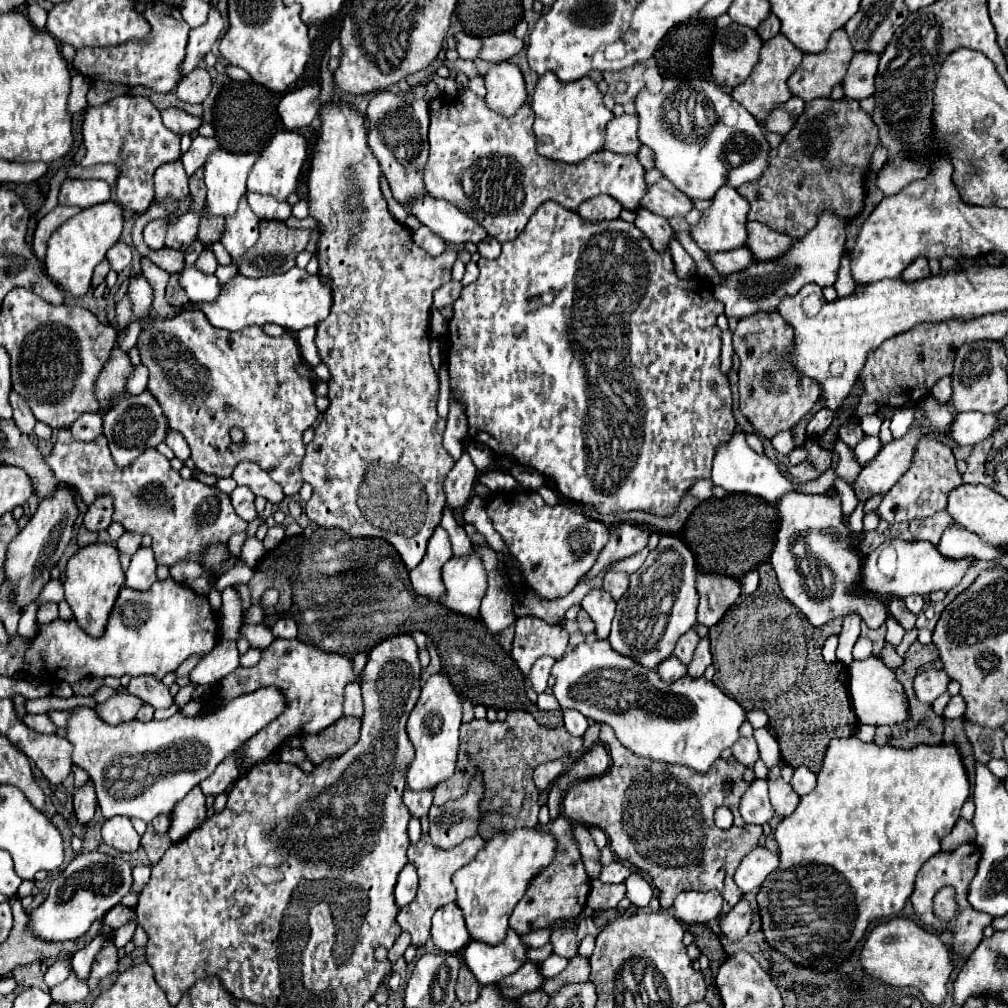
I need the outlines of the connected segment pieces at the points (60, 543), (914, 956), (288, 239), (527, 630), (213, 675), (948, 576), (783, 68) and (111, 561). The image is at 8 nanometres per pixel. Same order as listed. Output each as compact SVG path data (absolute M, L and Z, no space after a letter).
M60 485L60 489L54 489L54 493L40 501L38 511L32 515L28 525L12 539L8 545L8 557L6 557L6 579L10 581L16 601L20 609L24 609L40 591L40 587L50 579L50 569L58 563L62 557L66 545L72 539L72 527L78 517L76 507L76 493L68 485Z
M894 917L870 931L860 951L860 965L868 977L878 979L886 987L918 987L932 1005L938 1005L948 993L952 949L938 935L918 927L912 919Z
M260 221L260 239L258 243L238 261L238 269L244 277L268 277L268 275L278 275L286 273L294 267L296 255L306 249L310 241L310 231L308 229L290 229L284 221Z
M518 617L516 619L516 635L512 643L512 659L518 669L526 675L530 673L530 665L538 657L554 657L560 659L568 645L568 633L564 627L548 625L538 617Z
M220 639L216 643L216 647L192 669L190 681L198 683L198 685L218 683L224 675L232 673L238 665L240 665L240 661L238 661L236 641Z
M892 539L882 543L878 549L874 549L862 569L860 587L864 591L872 591L874 595L894 595L894 597L908 597L908 595L930 595L934 591L948 591L956 587L966 571L978 563L976 557L962 557L962 559L950 559L942 557L938 553L938 547L930 541L902 541Z
M778 33L774 39L770 39L770 41L766 41L762 45L762 53L760 53L758 65L750 73L748 81L740 83L732 91L732 97L742 107L746 107L758 121L762 121L772 107L776 107L778 103L784 103L788 97L792 97L792 93L788 89L788 79L790 79L790 73L794 73L794 69L800 65L802 57L804 57L804 53L798 51L782 33Z
M92 543L78 549L68 561L64 593L66 601L74 613L76 623L92 637L100 637L106 627L108 613L116 601L120 587L124 585L124 573L120 567L120 553L112 543Z

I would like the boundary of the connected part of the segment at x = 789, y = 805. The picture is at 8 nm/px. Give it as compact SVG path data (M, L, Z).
M782 778L776 781L769 781L769 798L776 811L776 815L780 817L786 817L790 813L794 813L794 807L798 807L798 793L794 793L792 785L784 783Z

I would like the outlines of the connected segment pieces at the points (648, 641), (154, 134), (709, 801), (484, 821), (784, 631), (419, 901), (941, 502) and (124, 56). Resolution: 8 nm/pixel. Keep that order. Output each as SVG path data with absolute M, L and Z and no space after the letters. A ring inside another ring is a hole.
M660 533L658 547L650 551L644 565L630 575L630 587L616 605L616 617L608 637L612 649L632 657L646 669L656 669L660 661L670 657L678 637L696 623L696 575L694 555L684 541L672 533Z
M120 95L104 105L88 107L82 123L82 135L86 145L86 155L80 165L98 165L112 163L118 169L116 177L116 203L130 213L144 213L152 199L152 175L154 171L168 161L178 161L180 151L180 135L170 131L160 117L160 109L148 97Z
M600 725L600 739L612 753L612 767L600 777L576 781L564 793L564 801L562 801L564 817L572 823L600 827L608 835L610 845L614 849L614 853L618 855L618 859L632 863L634 867L638 867L640 871L646 871L652 877L652 881L658 889L658 899L660 899L662 909L670 909L672 901L676 899L674 895L678 895L680 891L690 891L690 889L718 891L718 893L724 893L722 915L726 915L742 899L742 891L734 883L734 873L736 873L742 857L746 857L746 853L750 853L750 849L754 849L758 845L758 839L762 837L762 827L746 825L738 813L738 801L740 801L742 793L746 793L746 789L750 787L750 783L744 781L746 767L738 761L718 759L708 769L708 773L696 773L694 769L686 769L682 765L666 765L666 763L650 761L650 759L630 753L626 747L620 745L620 741L614 737L614 731L608 725ZM724 779L734 781L732 793L722 791ZM722 805L726 805L734 815L734 825L726 831L718 829L714 823L714 811Z
M508 711L508 717L506 721L494 721L490 723L488 719L474 719L470 723L464 723L462 725L462 731L460 731L460 749L458 749L458 765L456 765L456 773L452 775L452 779L440 783L434 787L434 805L440 807L444 805L446 801L450 799L458 799L466 793L468 789L468 783L474 779L476 775L476 767L478 771L482 773L484 777L484 799L482 799L482 817L480 817L480 827L478 827L478 835L484 839L484 841L490 841L494 835L500 835L500 833L508 833L508 831L514 831L514 829L534 829L538 825L538 789L536 785L532 783L532 771L534 767L540 763L540 761L554 761L554 759L560 759L568 753L576 753L578 749L582 747L582 739L580 737L572 737L564 727L558 727L558 729L550 729L550 727L544 727L544 725L538 725L534 721L534 717L526 711Z
M768 561L758 567L758 573L760 573L758 589L752 595L740 595L734 607L730 607L724 613L722 621L710 627L710 651L716 667L716 675L712 683L720 687L722 693L738 701L744 707L744 711L762 709L770 717L768 727L774 731L780 743L782 759L788 765L792 765L794 769L800 765L806 765L808 769L818 773L824 761L824 753L828 749L828 741L834 737L850 737L858 725L858 719L850 711L848 667L844 663L826 665L820 653L826 637L840 633L842 619L828 621L822 627L810 625L806 617L802 617L800 609L796 609L790 601L786 601L786 597L782 597L782 591L776 583L774 569L770 567Z
M424 835L420 843L410 845L410 849L408 849L408 861L410 861L412 865L416 865L416 869L418 869L420 887L418 887L416 899L414 899L412 903L408 903L406 907L400 909L396 921L398 921L398 925L402 927L402 931L408 931L408 933L410 933L414 947L422 947L422 945L428 941L428 937L430 937L430 919L432 919L434 911L440 909L440 907L446 905L446 903L452 903L452 901L456 899L456 889L452 887L452 881L450 881L452 875L454 875L460 867L468 865L468 863L476 857L476 853L478 853L480 849L484 849L484 841L482 841L478 835L472 837L472 839L462 841L458 847L448 849L448 851L446 851L446 849L440 849L440 847L434 847L434 845L430 843L428 835Z
M924 437L918 443L912 467L906 471L904 477L884 495L884 501L878 507L878 515L886 519L888 523L894 521L912 521L920 517L928 517L940 509L946 507L946 497L948 493L962 483L960 473L956 469L956 459L952 455L952 449L936 439Z
M152 1L144 13L152 27L152 41L150 43L138 43L130 41L126 45L116 47L86 47L78 49L72 65L86 75L90 81L110 81L110 83L122 83L122 85L146 85L154 91L174 91L178 81L182 79L180 67L186 57L186 45L188 45L188 33L190 27L186 21L182 21L180 7L166 5L160 1Z

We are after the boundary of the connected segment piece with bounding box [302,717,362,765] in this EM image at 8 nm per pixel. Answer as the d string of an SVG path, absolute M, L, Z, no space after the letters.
M340 717L334 725L326 727L316 735L306 735L302 739L302 747L308 759L314 765L320 765L324 759L338 757L346 749L350 749L360 735L360 719L356 717Z

